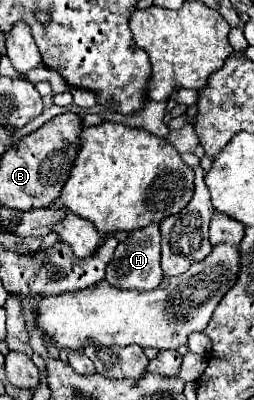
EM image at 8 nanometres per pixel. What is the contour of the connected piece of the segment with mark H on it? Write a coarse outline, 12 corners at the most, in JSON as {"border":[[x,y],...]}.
{"border":[[160,229],[128,233],[106,281],[116,289],[156,289],[162,281]]}

